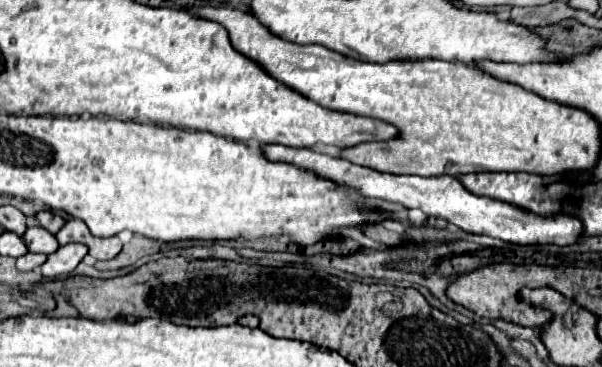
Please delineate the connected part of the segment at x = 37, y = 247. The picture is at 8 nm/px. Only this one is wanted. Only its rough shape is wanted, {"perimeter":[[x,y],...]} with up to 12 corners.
{"perimeter":[[29,227],[23,241],[31,253],[55,253],[55,235]]}

